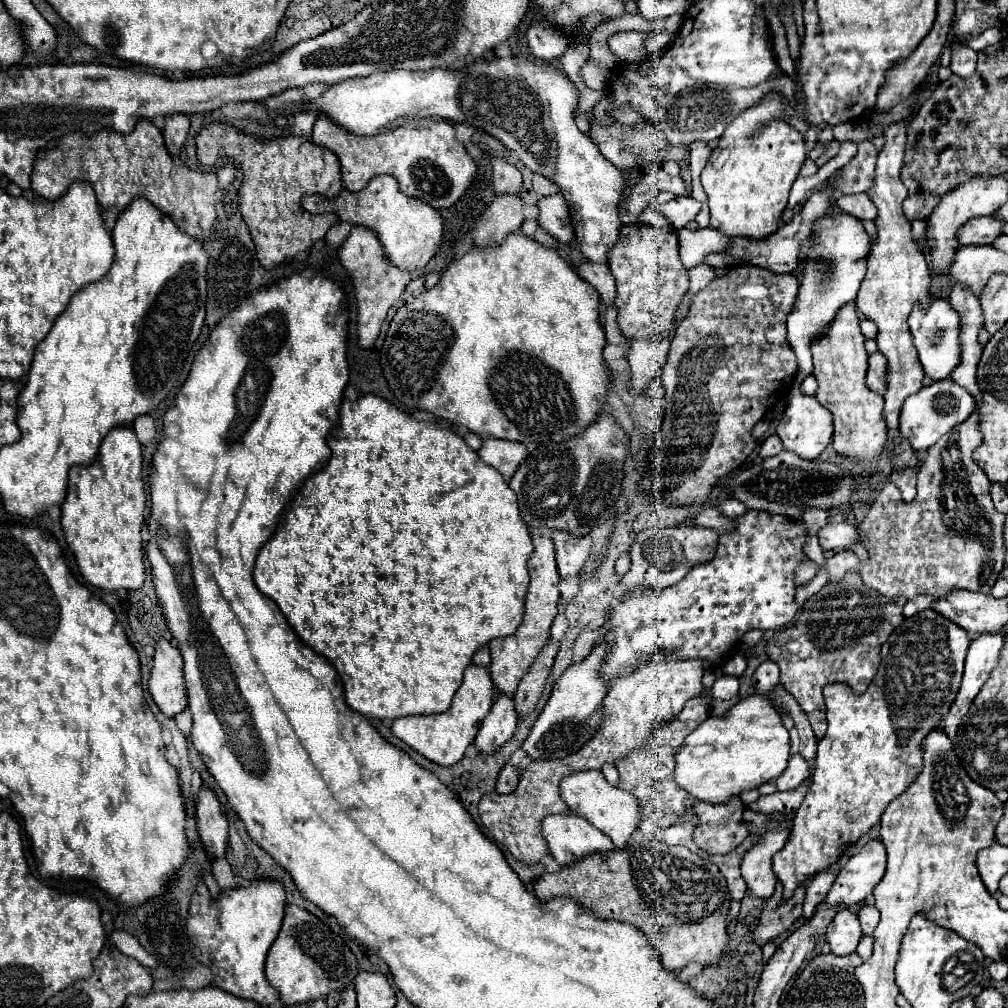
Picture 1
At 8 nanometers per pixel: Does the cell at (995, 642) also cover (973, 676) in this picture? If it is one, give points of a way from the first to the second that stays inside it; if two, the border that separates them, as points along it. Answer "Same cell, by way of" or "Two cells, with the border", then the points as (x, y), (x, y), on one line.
Same cell, by way of (979, 662)

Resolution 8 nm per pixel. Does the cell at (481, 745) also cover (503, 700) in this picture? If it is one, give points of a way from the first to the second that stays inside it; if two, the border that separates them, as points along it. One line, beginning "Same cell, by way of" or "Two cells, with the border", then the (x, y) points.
Same cell, by way of (494, 723)

